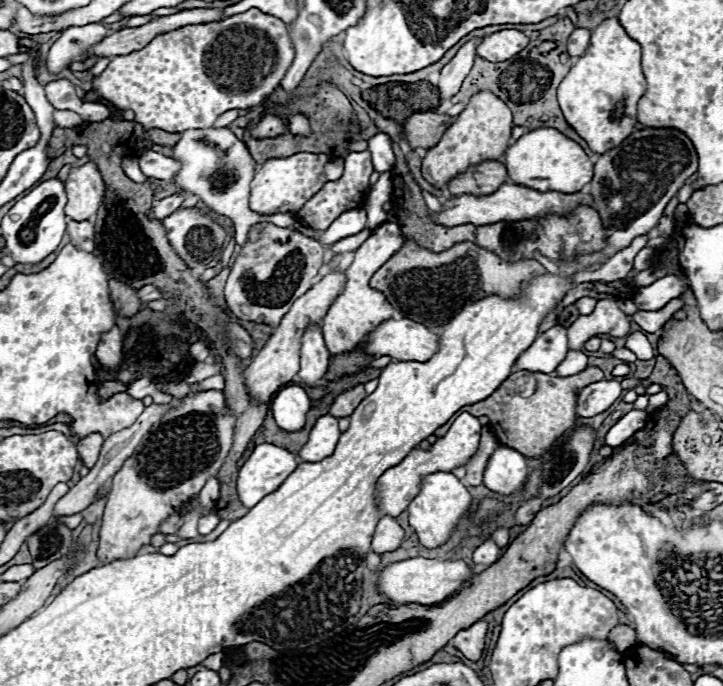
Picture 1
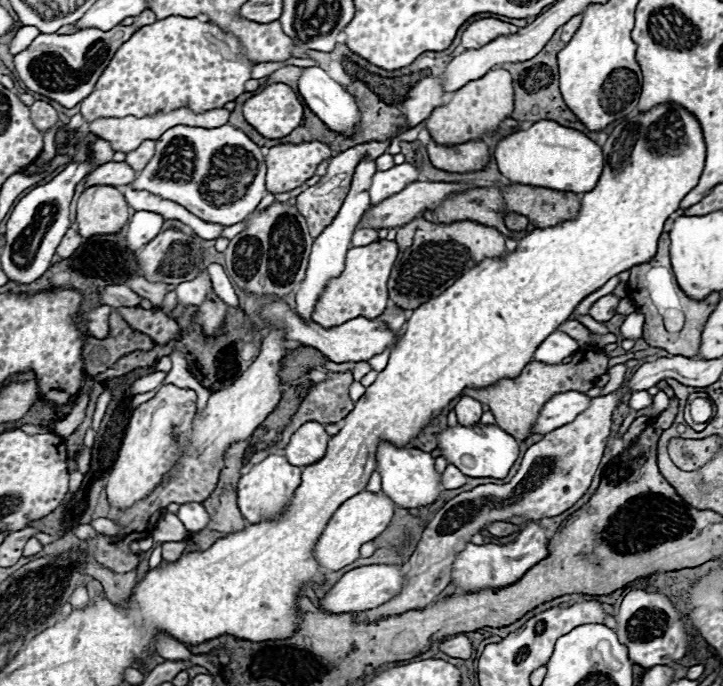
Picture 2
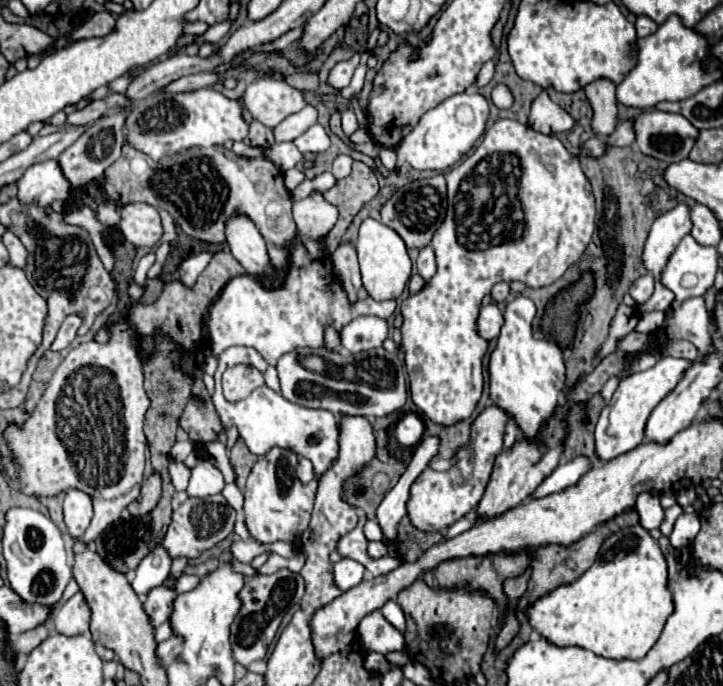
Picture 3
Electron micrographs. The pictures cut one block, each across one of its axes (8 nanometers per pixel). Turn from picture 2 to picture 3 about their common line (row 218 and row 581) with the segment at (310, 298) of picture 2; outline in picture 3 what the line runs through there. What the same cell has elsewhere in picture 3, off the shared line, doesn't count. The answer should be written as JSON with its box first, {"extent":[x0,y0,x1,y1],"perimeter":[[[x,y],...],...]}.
{"extent":[332,558,364,592],"perimeter":[[[342,558],[340,562],[332,564],[332,576],[334,576],[334,584],[346,592],[352,586],[356,586],[358,582],[362,582],[364,578],[364,566],[356,560],[350,558]]]}

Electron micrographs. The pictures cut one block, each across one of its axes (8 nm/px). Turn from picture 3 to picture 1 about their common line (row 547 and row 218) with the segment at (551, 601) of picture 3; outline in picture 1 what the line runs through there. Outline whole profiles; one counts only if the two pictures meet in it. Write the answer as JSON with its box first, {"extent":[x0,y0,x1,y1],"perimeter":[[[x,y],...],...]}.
{"extent":[560,128,698,274],"perimeter":[[[644,128],[628,136],[620,146],[608,150],[606,154],[600,156],[600,160],[594,164],[594,178],[590,182],[590,194],[594,196],[594,208],[600,212],[600,218],[606,228],[608,236],[608,248],[596,254],[586,254],[586,256],[574,256],[570,260],[560,262],[560,268],[566,274],[574,274],[580,270],[590,270],[592,266],[604,264],[610,256],[626,248],[636,236],[648,234],[660,220],[664,206],[670,202],[672,196],[678,194],[678,190],[686,184],[686,180],[698,170],[698,156],[692,146],[692,142],[674,128]]]}

